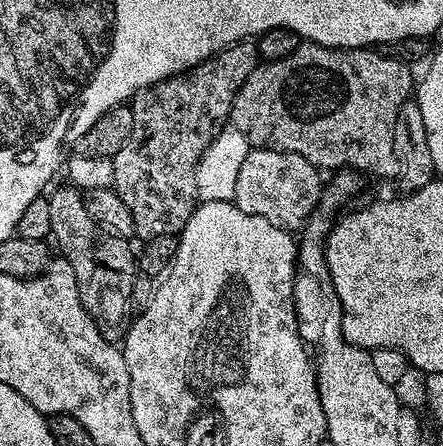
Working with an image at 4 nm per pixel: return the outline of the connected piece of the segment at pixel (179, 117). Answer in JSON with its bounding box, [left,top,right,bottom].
[113,40,259,240]

